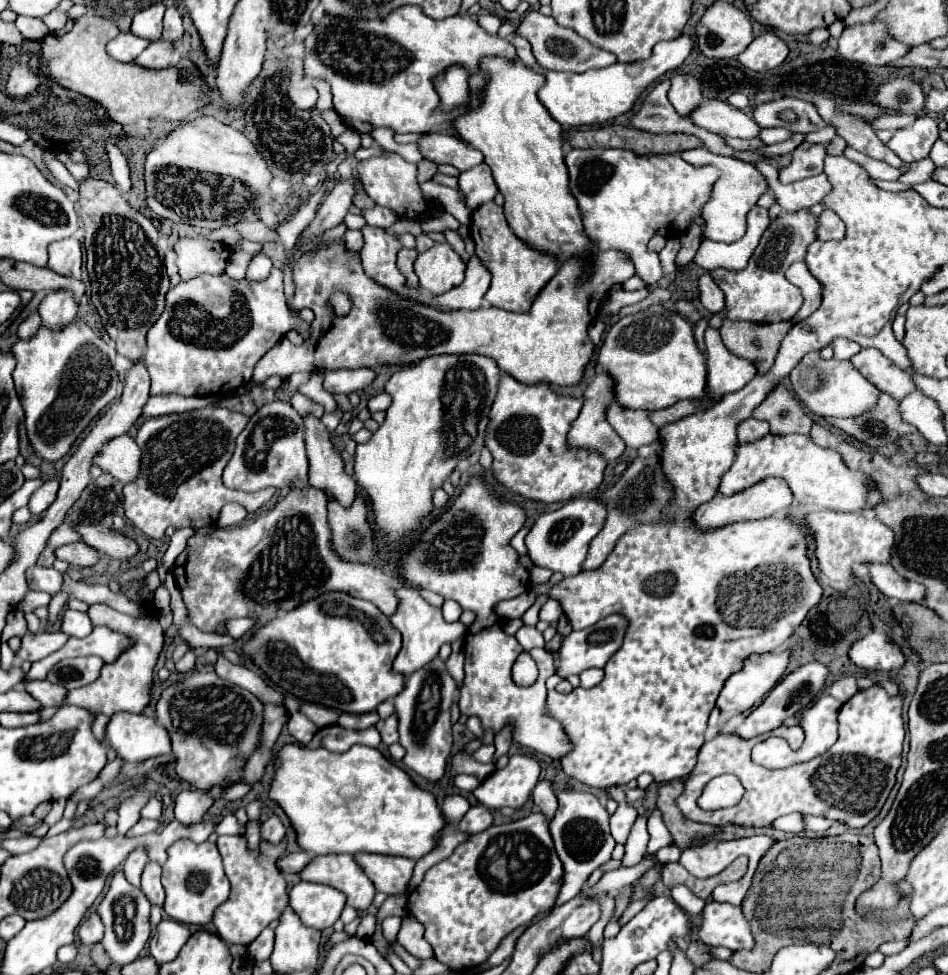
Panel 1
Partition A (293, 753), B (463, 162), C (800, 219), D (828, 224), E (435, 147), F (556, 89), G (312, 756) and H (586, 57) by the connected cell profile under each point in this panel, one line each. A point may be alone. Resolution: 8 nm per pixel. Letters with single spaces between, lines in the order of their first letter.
A G
B E
C
D
F
H

